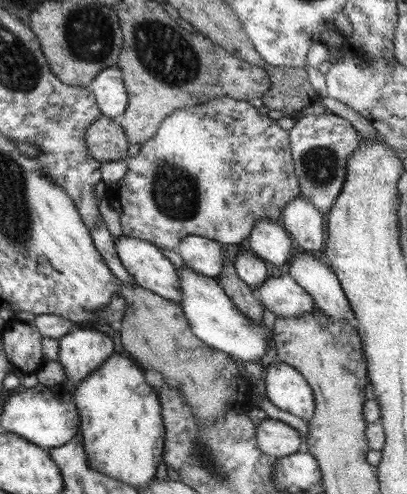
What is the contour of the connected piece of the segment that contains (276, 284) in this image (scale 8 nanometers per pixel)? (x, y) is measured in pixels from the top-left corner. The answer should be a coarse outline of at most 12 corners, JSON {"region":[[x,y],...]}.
{"region":[[286,271],[254,295],[276,317],[312,315],[312,296]]}

